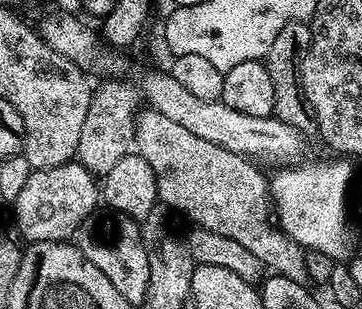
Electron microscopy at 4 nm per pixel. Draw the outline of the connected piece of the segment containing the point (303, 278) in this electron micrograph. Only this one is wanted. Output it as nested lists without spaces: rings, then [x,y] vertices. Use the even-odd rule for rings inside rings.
[[[149,107],[137,114],[134,143],[136,152],[148,159],[148,167],[152,167],[156,175],[158,199],[167,209],[177,216],[179,213],[187,217],[191,226],[236,239],[236,243],[248,247],[271,274],[287,277],[301,285],[311,284],[306,266],[307,250],[276,223],[272,216],[267,174],[262,174],[255,162],[192,135],[192,131],[180,127],[180,123],[172,123],[172,119]]]

